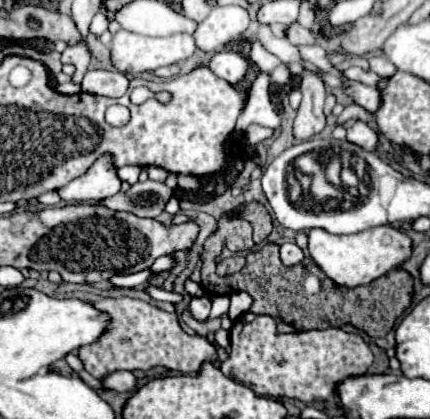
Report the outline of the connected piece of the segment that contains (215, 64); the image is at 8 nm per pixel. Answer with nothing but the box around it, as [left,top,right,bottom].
[207,51,247,85]

